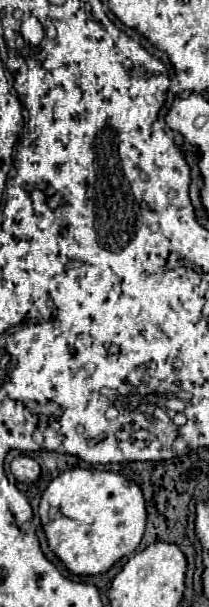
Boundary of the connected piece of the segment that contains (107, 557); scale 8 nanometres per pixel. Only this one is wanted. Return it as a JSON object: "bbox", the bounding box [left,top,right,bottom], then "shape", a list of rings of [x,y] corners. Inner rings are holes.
{"bbox":[38,469,148,575],"shape":[[[72,469],[52,479],[40,497],[38,513],[40,513],[42,529],[46,533],[50,549],[68,567],[68,571],[76,575],[106,573],[118,559],[134,553],[144,535],[146,517],[148,517],[144,495],[132,479],[120,473],[98,471],[98,469]]]}

